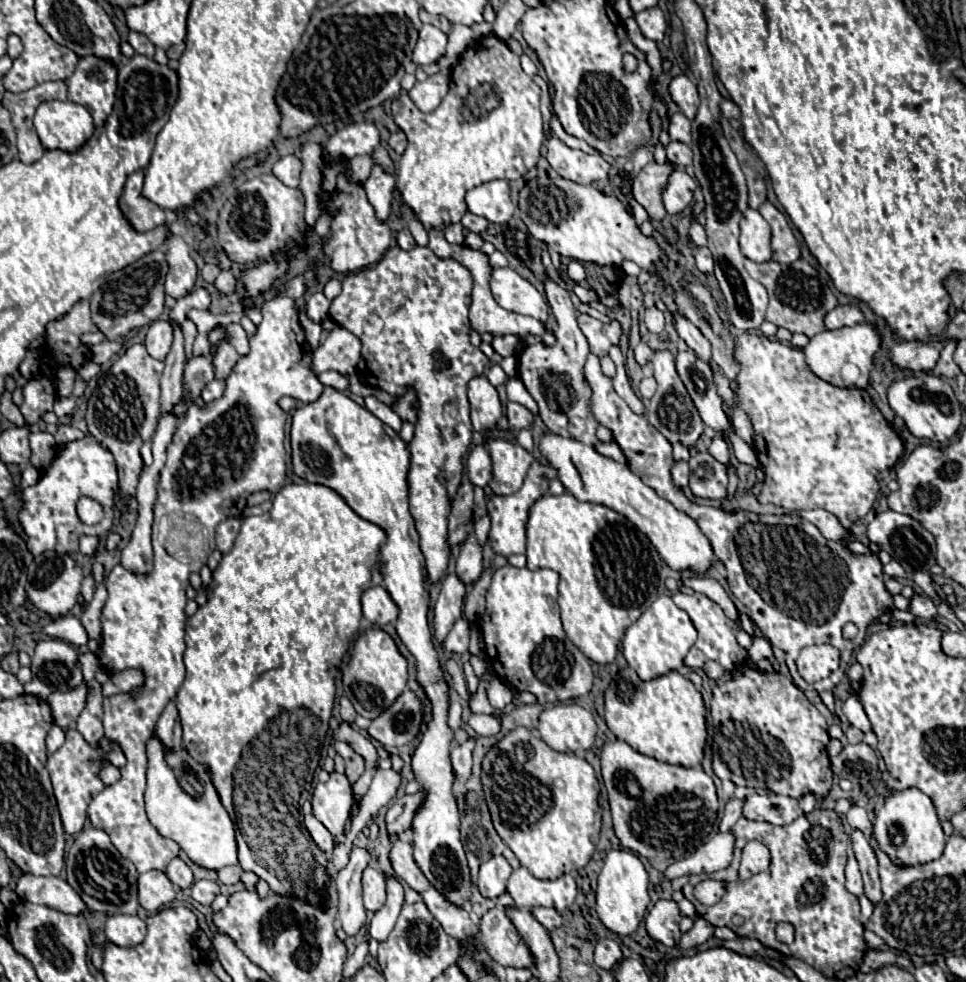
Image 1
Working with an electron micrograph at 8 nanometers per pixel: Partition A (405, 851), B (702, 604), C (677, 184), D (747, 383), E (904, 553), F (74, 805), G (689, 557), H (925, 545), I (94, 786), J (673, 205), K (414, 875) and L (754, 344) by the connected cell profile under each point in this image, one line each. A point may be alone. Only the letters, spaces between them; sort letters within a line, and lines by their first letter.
A K
B
C J
D L
E H
F I
G

